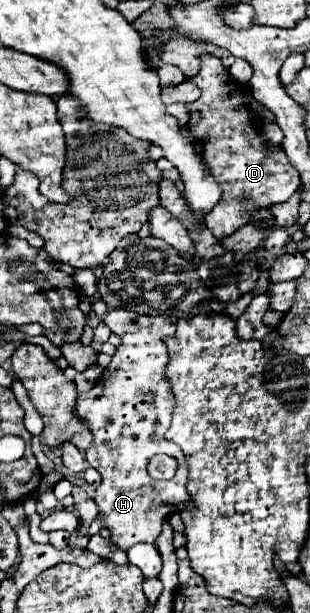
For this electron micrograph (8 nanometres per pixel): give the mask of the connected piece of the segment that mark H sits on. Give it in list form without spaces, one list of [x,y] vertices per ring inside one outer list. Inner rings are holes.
[[[122,309],[110,311],[104,323],[122,339],[122,345],[112,355],[112,363],[100,381],[90,391],[78,395],[76,413],[90,423],[94,445],[86,451],[86,459],[102,475],[94,497],[98,505],[96,519],[110,531],[110,539],[126,551],[136,543],[154,543],[162,531],[162,523],[172,513],[194,503],[186,489],[186,457],[178,445],[164,437],[172,421],[174,395],[166,379],[168,353],[162,337],[174,335],[176,325],[168,317],[150,317]],[[158,453],[166,453],[178,462],[178,470],[170,481],[154,481],[146,473],[148,461]]]

